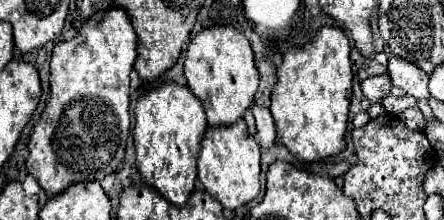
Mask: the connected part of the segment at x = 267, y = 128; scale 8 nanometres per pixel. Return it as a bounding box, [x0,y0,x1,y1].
[251,106,275,150]

